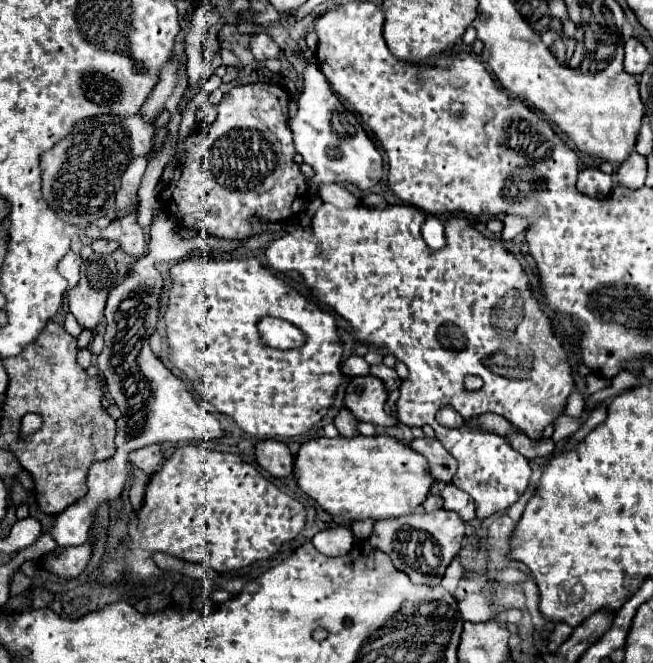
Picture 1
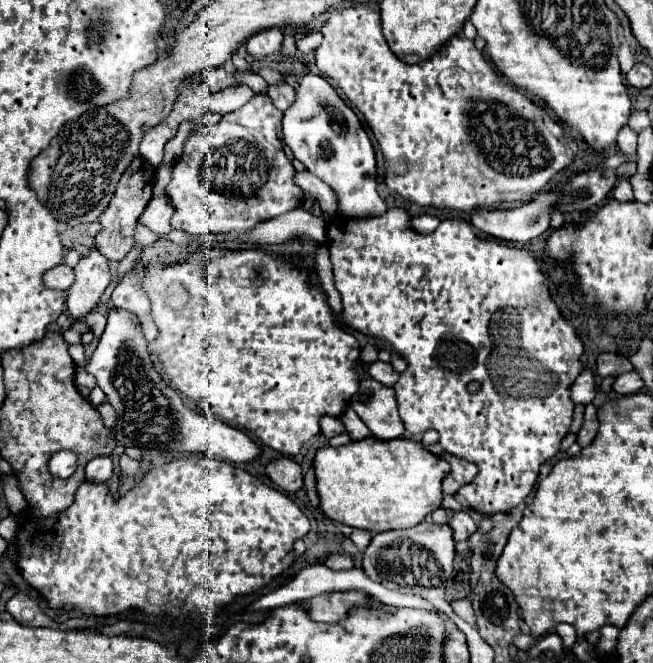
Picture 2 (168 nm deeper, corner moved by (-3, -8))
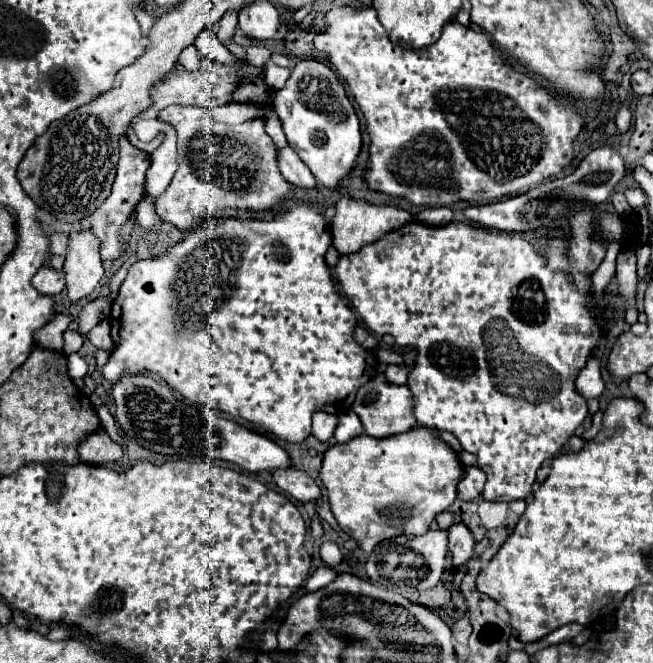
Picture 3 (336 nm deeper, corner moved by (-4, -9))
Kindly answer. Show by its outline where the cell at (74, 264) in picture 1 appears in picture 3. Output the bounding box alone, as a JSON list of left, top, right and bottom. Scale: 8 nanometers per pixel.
[32,267,64,295]

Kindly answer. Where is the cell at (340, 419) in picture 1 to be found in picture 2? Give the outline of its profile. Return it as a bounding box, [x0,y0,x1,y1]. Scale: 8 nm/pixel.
[321,416,345,438]

